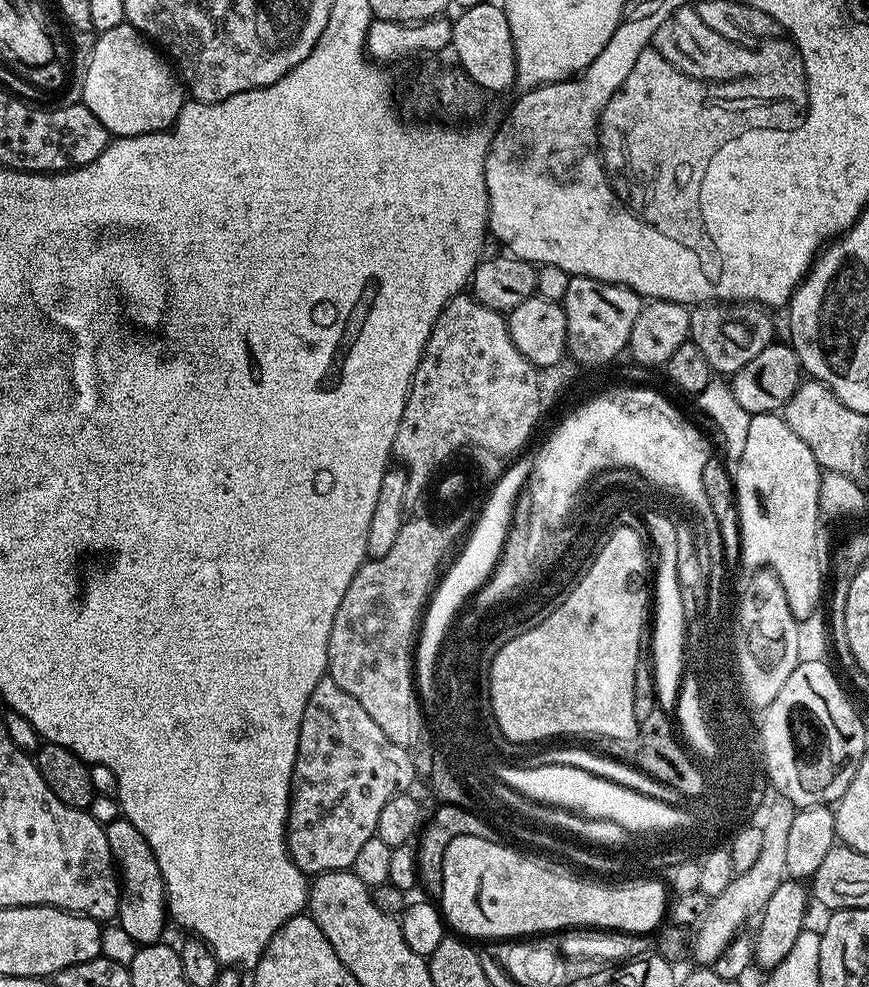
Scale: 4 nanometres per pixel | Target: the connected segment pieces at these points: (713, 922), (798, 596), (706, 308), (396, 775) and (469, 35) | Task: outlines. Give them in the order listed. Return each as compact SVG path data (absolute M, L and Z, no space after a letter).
M777 797L771 805L767 805L768 823L763 830L762 851L750 870L741 872L722 890L722 894L711 897L708 910L704 913L704 921L695 929L692 937L691 959L700 966L712 966L723 951L730 946L733 939L741 935L744 923L753 916L759 917L764 911L766 902L778 890L778 886L786 879L784 863L786 862L788 835L797 809L784 797Z
M767 412L750 418L746 450L742 450L742 458L735 461L734 468L736 509L740 515L740 559L743 567L748 567L748 570L772 571L779 587L784 589L792 613L798 618L806 617L819 605L816 603L820 595L826 592L826 572L820 569L820 463L814 458L810 446L806 446L806 442L802 442L802 438L790 430L783 415Z
M717 302L702 304L691 309L690 340L702 350L706 362L710 362L713 373L731 374L742 370L750 358L758 358L766 345L773 343L773 313L762 304L747 302Z
M325 678L314 686L310 702L302 714L298 734L298 754L292 771L292 799L288 802L288 852L295 864L306 874L338 872L351 869L358 849L375 836L378 814L390 798L404 794L410 782L417 779L409 749L390 742L386 734L362 710L354 694L346 694L331 678Z
M478 2L463 9L459 15L452 20L453 36L450 45L450 52L456 55L456 60L460 63L457 64L459 71L485 93L504 92L508 87L513 87L516 84L514 38L510 34L510 22L503 7L499 3Z

